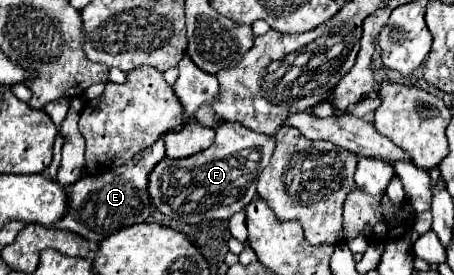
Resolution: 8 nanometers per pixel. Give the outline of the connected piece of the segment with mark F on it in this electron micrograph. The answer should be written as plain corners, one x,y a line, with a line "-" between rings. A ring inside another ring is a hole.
222,122
216,128
216,142
192,156
170,160
164,158
150,174
150,198
158,212
176,218
186,224
198,224
204,218
224,218
244,210
256,196
256,182
262,170
270,164
276,138
268,134
256,134
240,124

